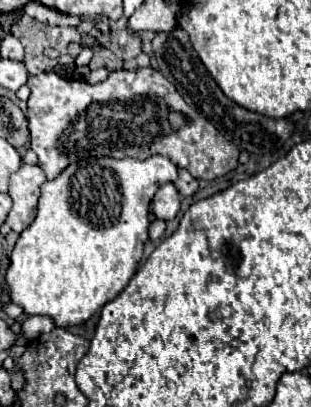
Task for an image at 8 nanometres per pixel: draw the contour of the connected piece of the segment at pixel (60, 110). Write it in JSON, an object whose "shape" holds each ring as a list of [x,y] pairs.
{"shape":[[[153,67],[145,69],[117,69],[105,81],[89,85],[81,79],[65,79],[55,71],[31,75],[27,79],[31,89],[27,101],[27,119],[31,131],[31,149],[39,157],[39,167],[47,179],[55,179],[69,163],[85,157],[135,157],[147,159],[155,153],[167,155],[175,165],[187,169],[195,179],[217,179],[233,171],[239,163],[239,149],[227,141],[199,111],[189,107],[179,91]]]}

